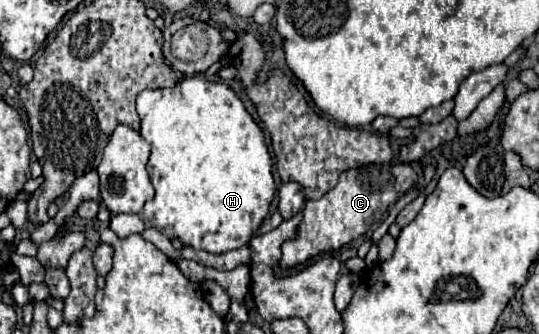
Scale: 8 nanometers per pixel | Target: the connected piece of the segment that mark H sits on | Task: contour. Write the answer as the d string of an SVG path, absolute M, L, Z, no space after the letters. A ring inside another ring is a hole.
M195 75L171 89L145 89L137 97L137 113L141 117L141 137L151 145L147 171L155 187L153 201L139 213L145 227L155 227L169 239L179 237L183 245L209 253L227 253L247 245L269 213L275 181L263 129L237 93L225 83L213 83L203 79L203 75Z

